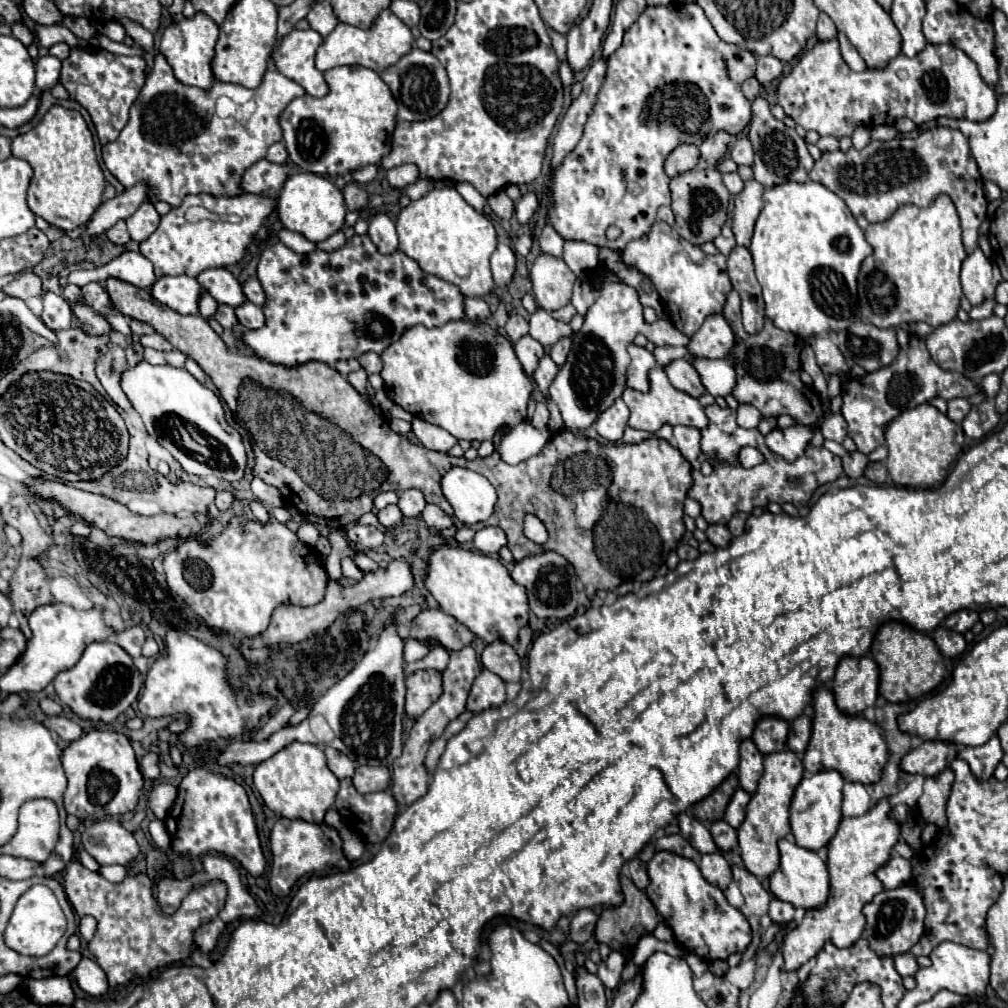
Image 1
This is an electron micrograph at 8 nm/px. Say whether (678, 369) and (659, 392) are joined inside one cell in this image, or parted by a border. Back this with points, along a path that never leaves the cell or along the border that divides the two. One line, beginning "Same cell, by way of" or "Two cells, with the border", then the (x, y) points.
Two cells, with the border (665, 369), (667, 378), (669, 378), (671, 384), (677, 390), (681, 390), (681, 392), (699, 399)

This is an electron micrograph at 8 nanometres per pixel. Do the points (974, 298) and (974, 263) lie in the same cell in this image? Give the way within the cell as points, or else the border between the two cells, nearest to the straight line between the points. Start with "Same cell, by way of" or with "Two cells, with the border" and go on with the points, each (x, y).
Same cell, by way of (974, 286)

